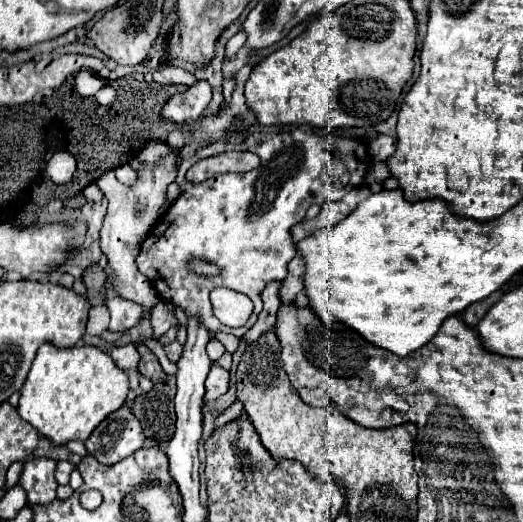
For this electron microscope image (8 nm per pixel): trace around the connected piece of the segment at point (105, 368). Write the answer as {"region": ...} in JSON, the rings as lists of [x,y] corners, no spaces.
{"region":[[[45,342],[37,350],[37,358],[21,388],[17,410],[23,420],[55,444],[65,444],[69,440],[85,442],[109,412],[125,404],[127,392],[129,376],[125,370],[117,368],[113,358],[101,348],[87,344],[57,348]]]}

